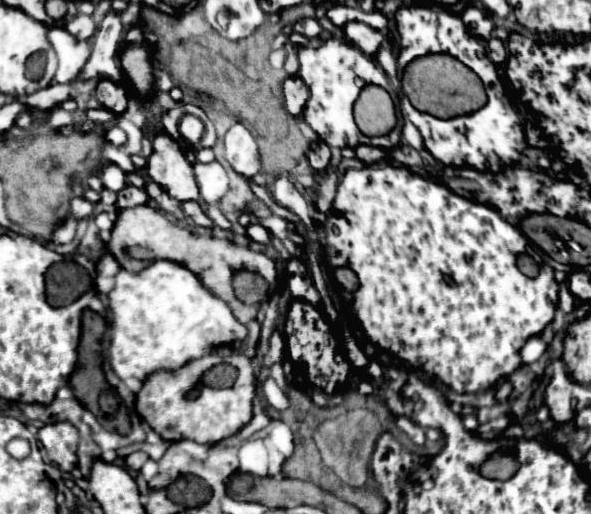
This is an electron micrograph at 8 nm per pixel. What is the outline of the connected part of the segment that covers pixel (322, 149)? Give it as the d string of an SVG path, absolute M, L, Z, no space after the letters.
M317 140L317 142L311 144L307 158L309 158L309 162L315 170L325 170L327 164L329 164L329 158L331 158L331 150L323 140Z

